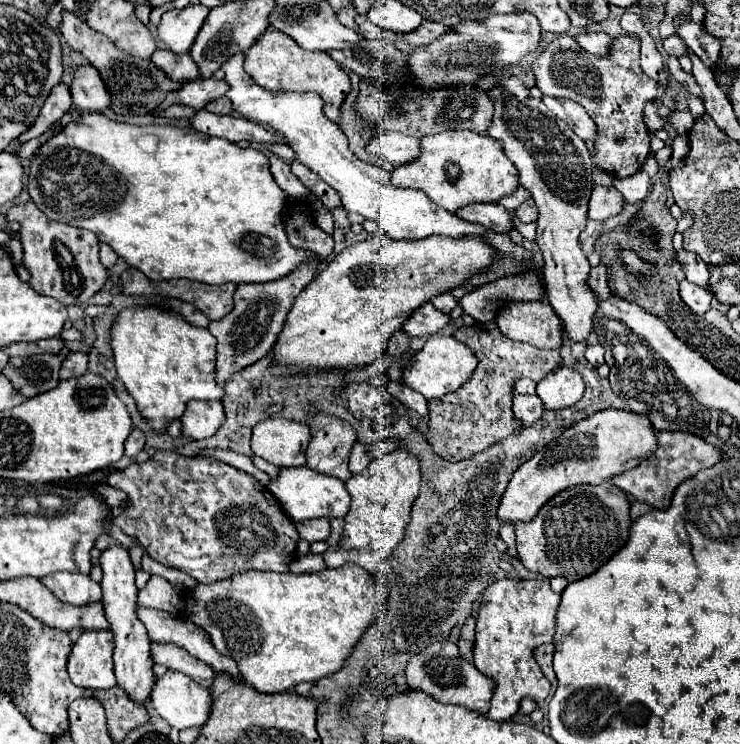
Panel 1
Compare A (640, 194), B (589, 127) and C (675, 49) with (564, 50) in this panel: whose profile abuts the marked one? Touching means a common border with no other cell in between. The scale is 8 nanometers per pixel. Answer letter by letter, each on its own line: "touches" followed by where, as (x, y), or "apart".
A: touches (628, 175)
B: touches (579, 105)
C: apart

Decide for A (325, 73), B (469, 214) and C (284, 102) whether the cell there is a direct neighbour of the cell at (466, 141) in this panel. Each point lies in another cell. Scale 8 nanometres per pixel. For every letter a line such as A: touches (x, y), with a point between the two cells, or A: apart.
A: apart
B: touches (474, 202)
C: touches (421, 191)

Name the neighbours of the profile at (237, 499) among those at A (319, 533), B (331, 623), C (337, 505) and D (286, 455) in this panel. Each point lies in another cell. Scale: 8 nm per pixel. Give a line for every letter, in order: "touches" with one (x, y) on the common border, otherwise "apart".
A: touches (297, 531)
B: touches (242, 571)
C: touches (280, 505)
D: apart

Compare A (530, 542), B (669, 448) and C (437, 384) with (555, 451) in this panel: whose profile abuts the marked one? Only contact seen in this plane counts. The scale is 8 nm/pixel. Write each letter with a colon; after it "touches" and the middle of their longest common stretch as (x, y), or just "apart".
A: touches (557, 493)
B: touches (640, 461)
C: apart

